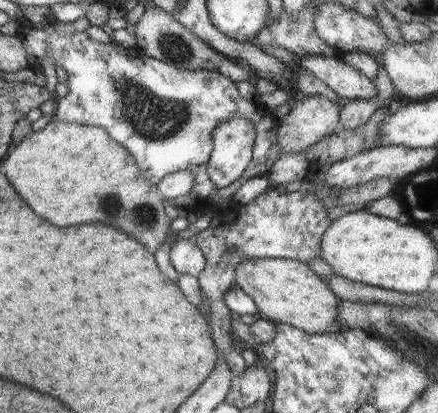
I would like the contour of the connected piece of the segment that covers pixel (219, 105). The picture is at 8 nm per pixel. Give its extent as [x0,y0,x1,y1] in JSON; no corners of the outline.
[20,17,280,211]

